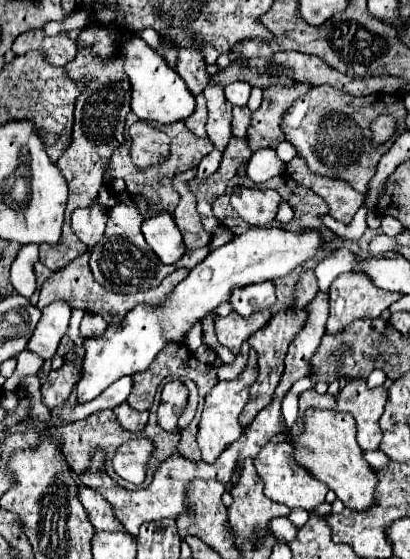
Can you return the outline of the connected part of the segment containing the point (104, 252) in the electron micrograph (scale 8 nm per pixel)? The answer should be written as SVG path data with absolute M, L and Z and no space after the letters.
M123 197L115 207L107 211L107 227L103 233L103 241L95 245L95 253L91 253L91 259L89 259L95 281L101 283L105 289L111 289L117 293L137 293L137 291L153 289L165 279L165 275L173 273L179 267L193 269L211 253L211 249L205 245L195 251L187 251L175 265L163 265L153 253L153 249L147 245L147 241L143 239L141 223L143 223L143 217L129 197Z

